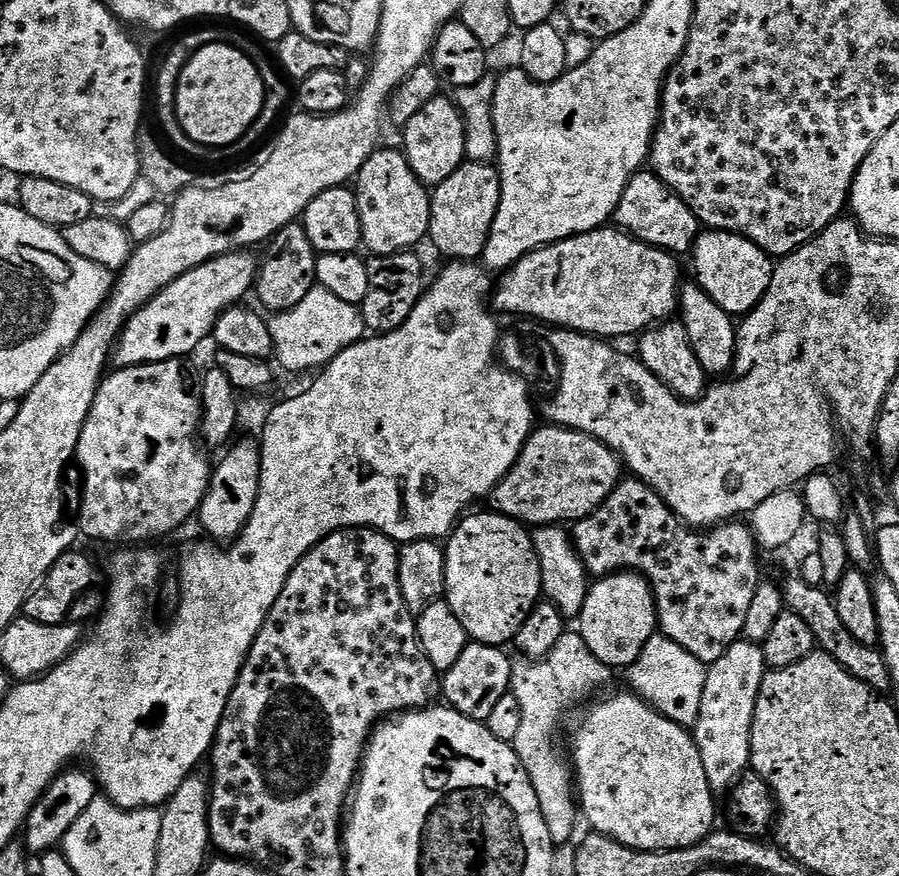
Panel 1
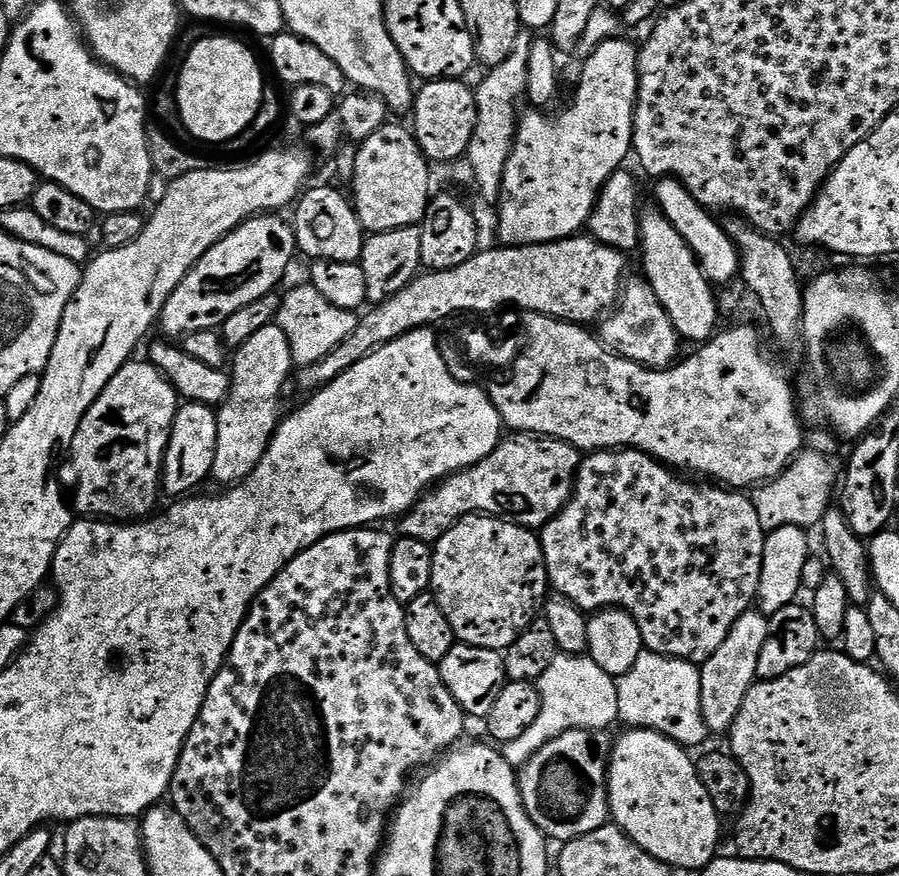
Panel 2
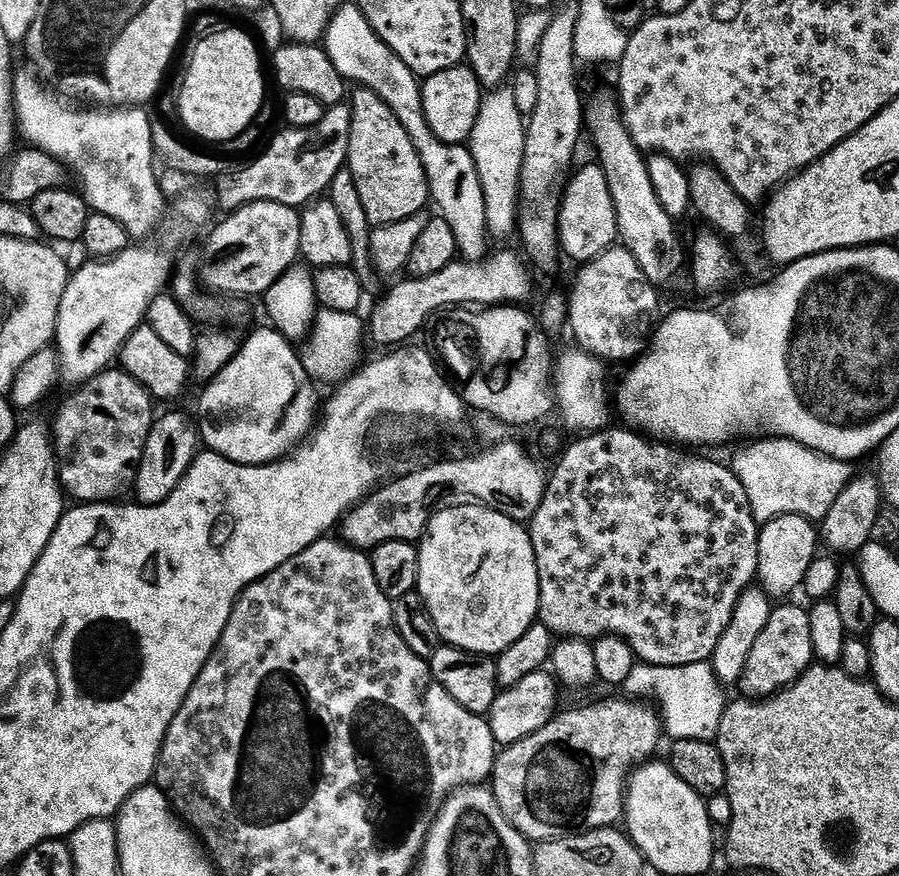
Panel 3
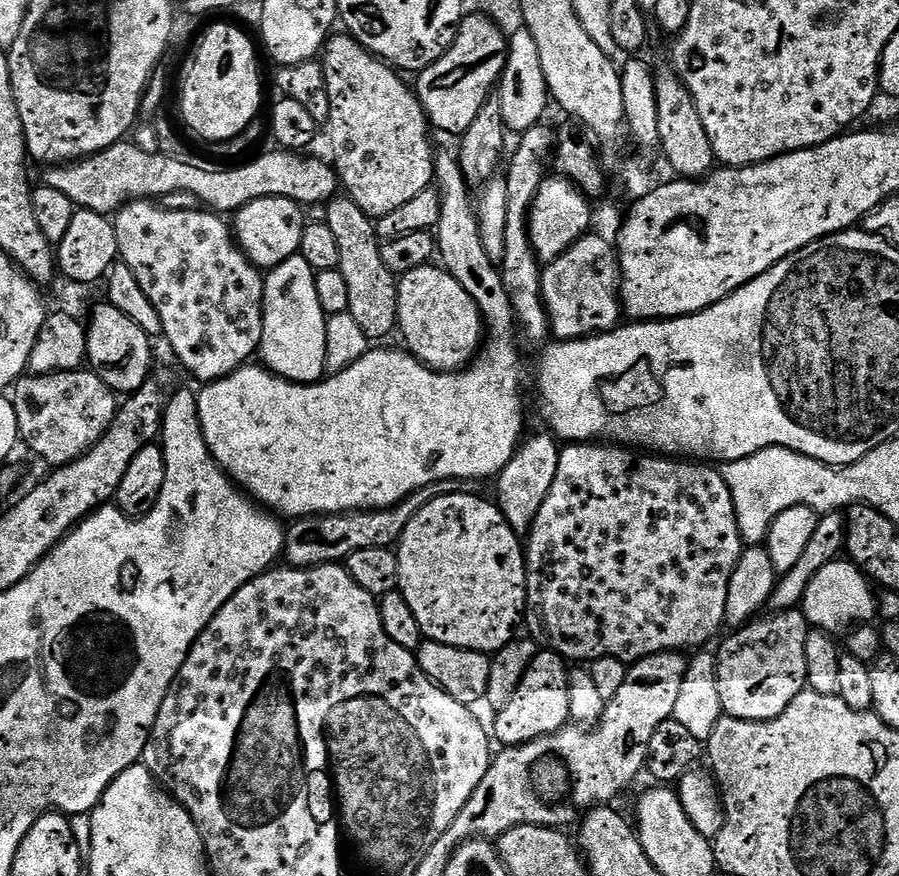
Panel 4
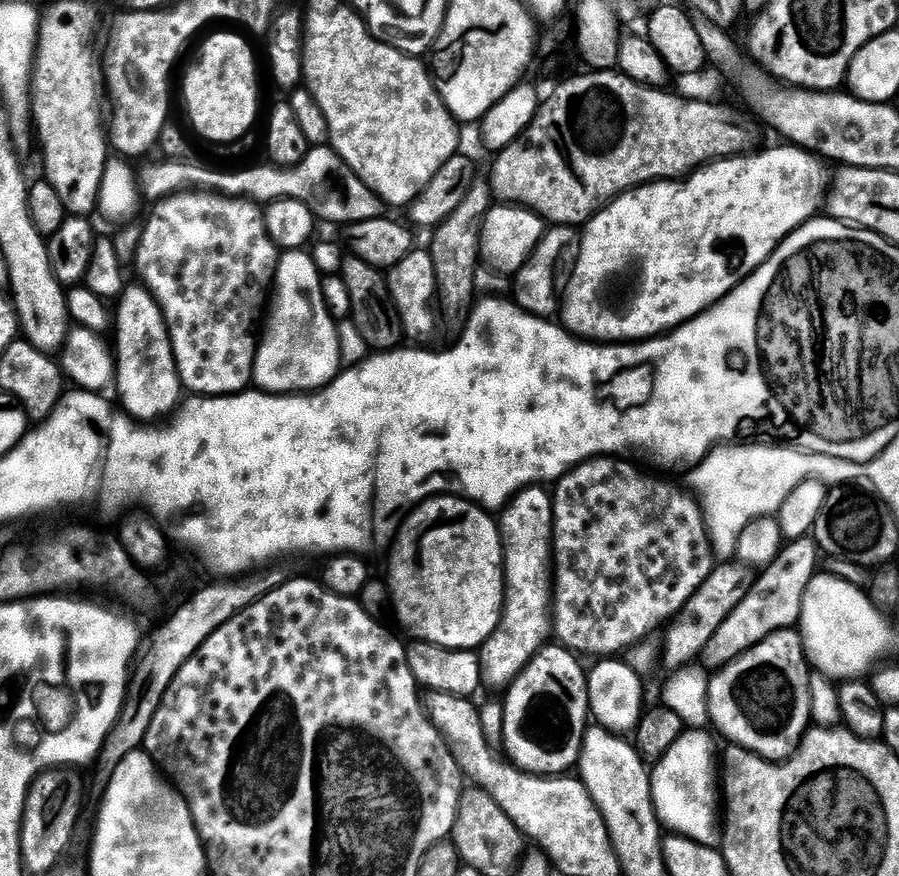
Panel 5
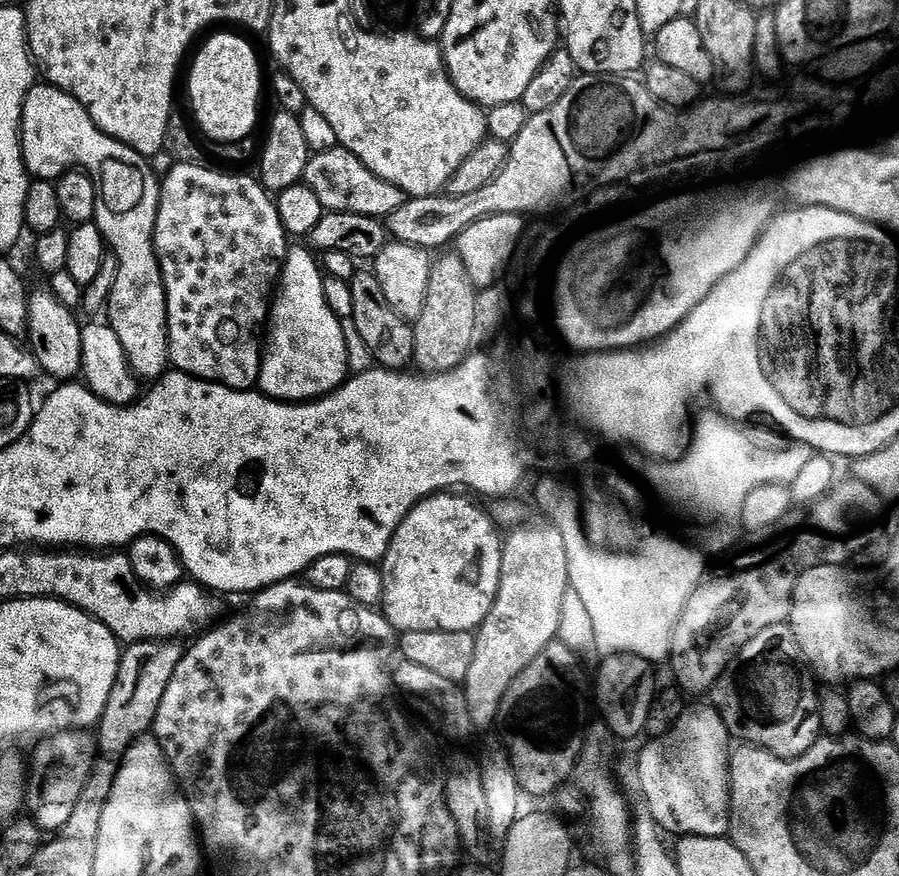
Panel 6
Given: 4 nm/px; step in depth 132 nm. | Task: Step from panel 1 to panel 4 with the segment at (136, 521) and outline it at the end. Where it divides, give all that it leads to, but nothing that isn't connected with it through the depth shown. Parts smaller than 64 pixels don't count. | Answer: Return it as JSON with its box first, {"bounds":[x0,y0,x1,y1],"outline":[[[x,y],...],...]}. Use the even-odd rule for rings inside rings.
{"bounds":[10,370,118,466],"outline":[[[79,370],[72,372],[50,373],[48,376],[35,376],[25,374],[16,381],[10,392],[10,399],[16,411],[16,421],[20,431],[19,439],[36,456],[41,456],[48,466],[59,466],[69,464],[84,456],[89,448],[108,433],[112,419],[118,411],[117,393],[102,382],[97,372],[91,370]]]}

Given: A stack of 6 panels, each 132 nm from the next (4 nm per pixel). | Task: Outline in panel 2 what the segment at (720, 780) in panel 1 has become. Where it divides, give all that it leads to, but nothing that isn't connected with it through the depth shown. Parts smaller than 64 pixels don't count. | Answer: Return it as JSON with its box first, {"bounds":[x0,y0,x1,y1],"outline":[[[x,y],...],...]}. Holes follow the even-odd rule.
{"bounds":[700,610,770,733],"outline":[[[749,610],[740,616],[730,630],[726,642],[700,668],[701,676],[701,714],[708,724],[709,733],[727,733],[732,727],[734,718],[757,679],[758,654],[768,637],[770,620],[767,615],[756,610]]]}

